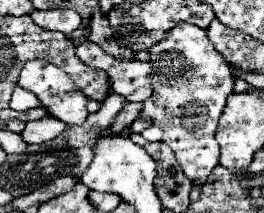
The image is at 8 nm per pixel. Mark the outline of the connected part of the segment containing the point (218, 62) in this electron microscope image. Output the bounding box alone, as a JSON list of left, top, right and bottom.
[141,22,233,180]

